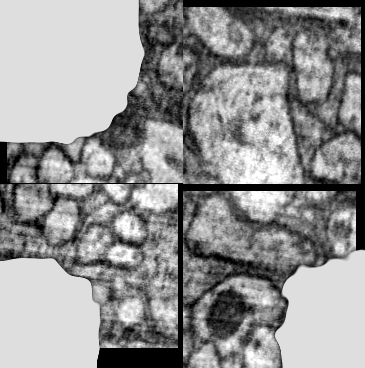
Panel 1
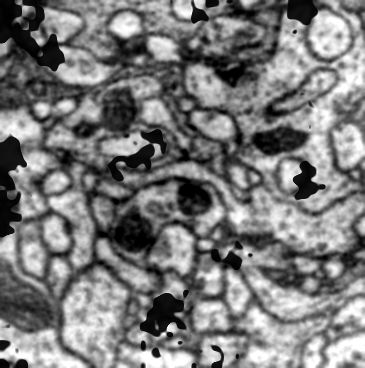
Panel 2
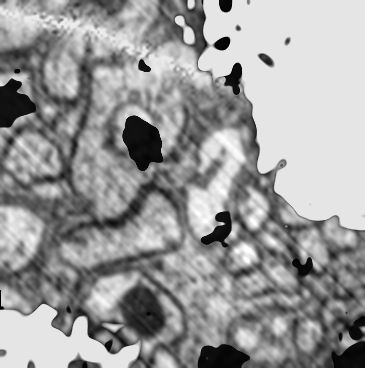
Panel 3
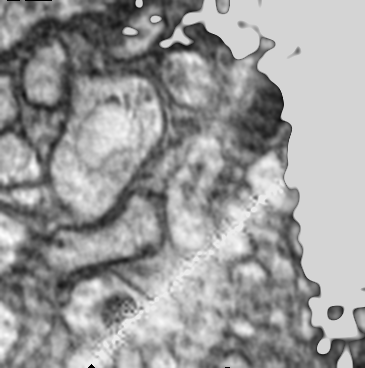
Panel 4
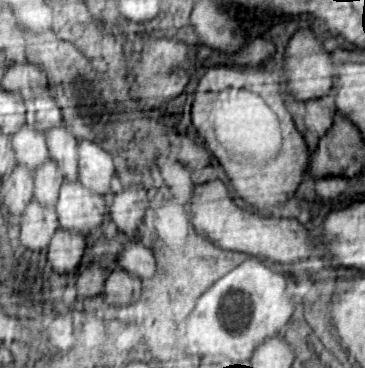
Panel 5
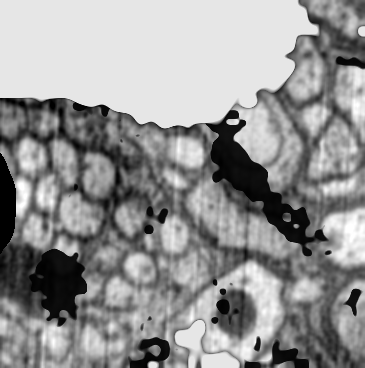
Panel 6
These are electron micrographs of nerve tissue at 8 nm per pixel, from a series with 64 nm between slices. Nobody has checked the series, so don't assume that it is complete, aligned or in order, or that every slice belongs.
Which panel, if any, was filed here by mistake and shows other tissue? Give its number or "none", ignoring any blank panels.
2

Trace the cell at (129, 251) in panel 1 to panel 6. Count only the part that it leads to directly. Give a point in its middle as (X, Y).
(118, 293)

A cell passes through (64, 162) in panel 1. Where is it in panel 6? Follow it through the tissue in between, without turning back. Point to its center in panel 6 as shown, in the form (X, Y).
(47, 192)

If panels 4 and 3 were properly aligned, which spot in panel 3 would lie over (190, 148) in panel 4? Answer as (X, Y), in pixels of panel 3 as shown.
(211, 143)

